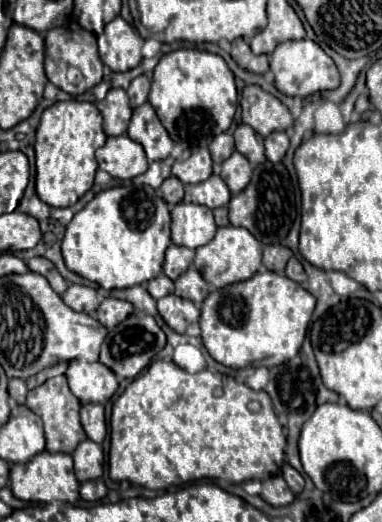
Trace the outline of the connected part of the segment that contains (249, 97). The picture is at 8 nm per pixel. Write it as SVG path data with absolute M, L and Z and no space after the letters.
M245 86L241 94L243 124L249 124L263 138L271 132L285 132L293 126L291 112L271 94L263 92L259 86Z

